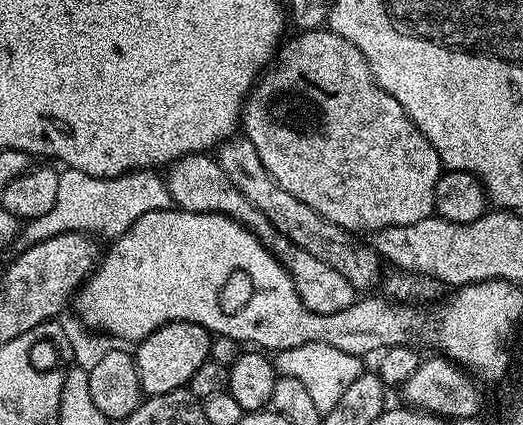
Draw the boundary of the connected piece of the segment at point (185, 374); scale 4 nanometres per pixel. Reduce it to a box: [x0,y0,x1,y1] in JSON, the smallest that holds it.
[134,322,212,396]

